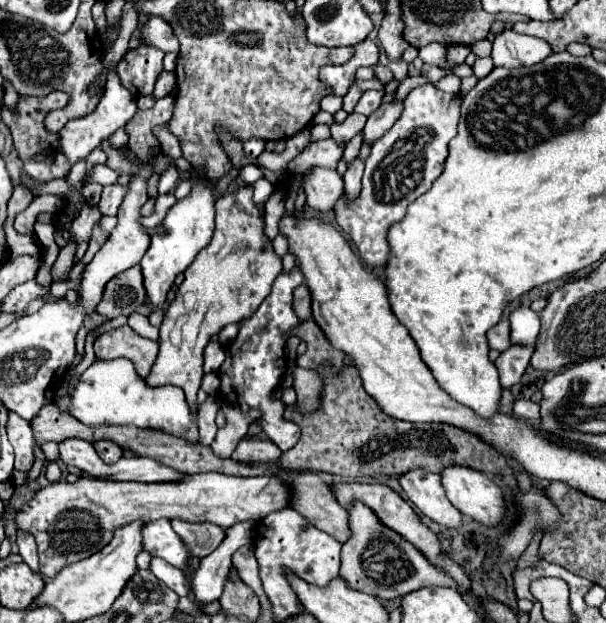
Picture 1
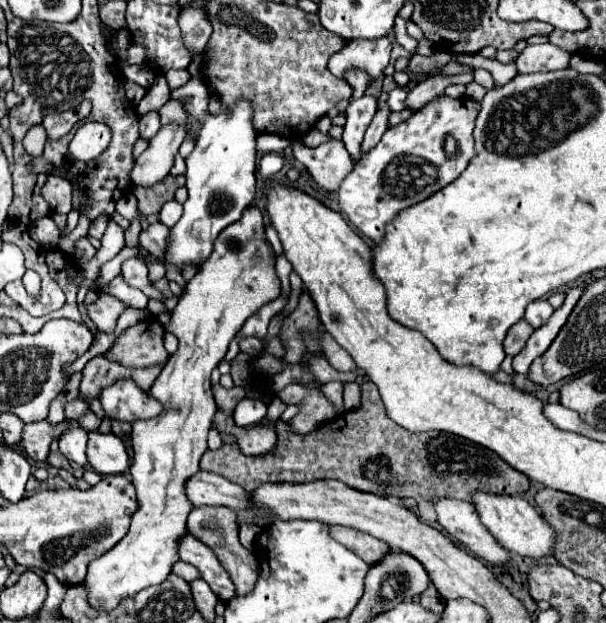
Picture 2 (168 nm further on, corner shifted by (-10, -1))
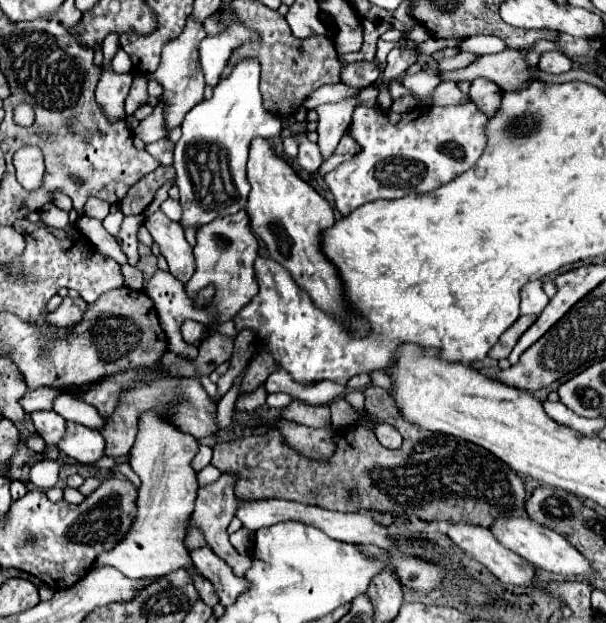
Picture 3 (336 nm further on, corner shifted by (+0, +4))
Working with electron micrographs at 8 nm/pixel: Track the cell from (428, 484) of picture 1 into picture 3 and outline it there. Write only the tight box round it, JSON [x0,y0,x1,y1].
[448,524,536,588]

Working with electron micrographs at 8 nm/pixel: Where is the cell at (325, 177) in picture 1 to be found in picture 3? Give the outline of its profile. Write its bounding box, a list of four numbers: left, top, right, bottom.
[316,96,360,158]

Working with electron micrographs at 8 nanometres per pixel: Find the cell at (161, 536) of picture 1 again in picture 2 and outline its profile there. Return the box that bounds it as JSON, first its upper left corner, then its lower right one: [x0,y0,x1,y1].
[178,535,236,601]

